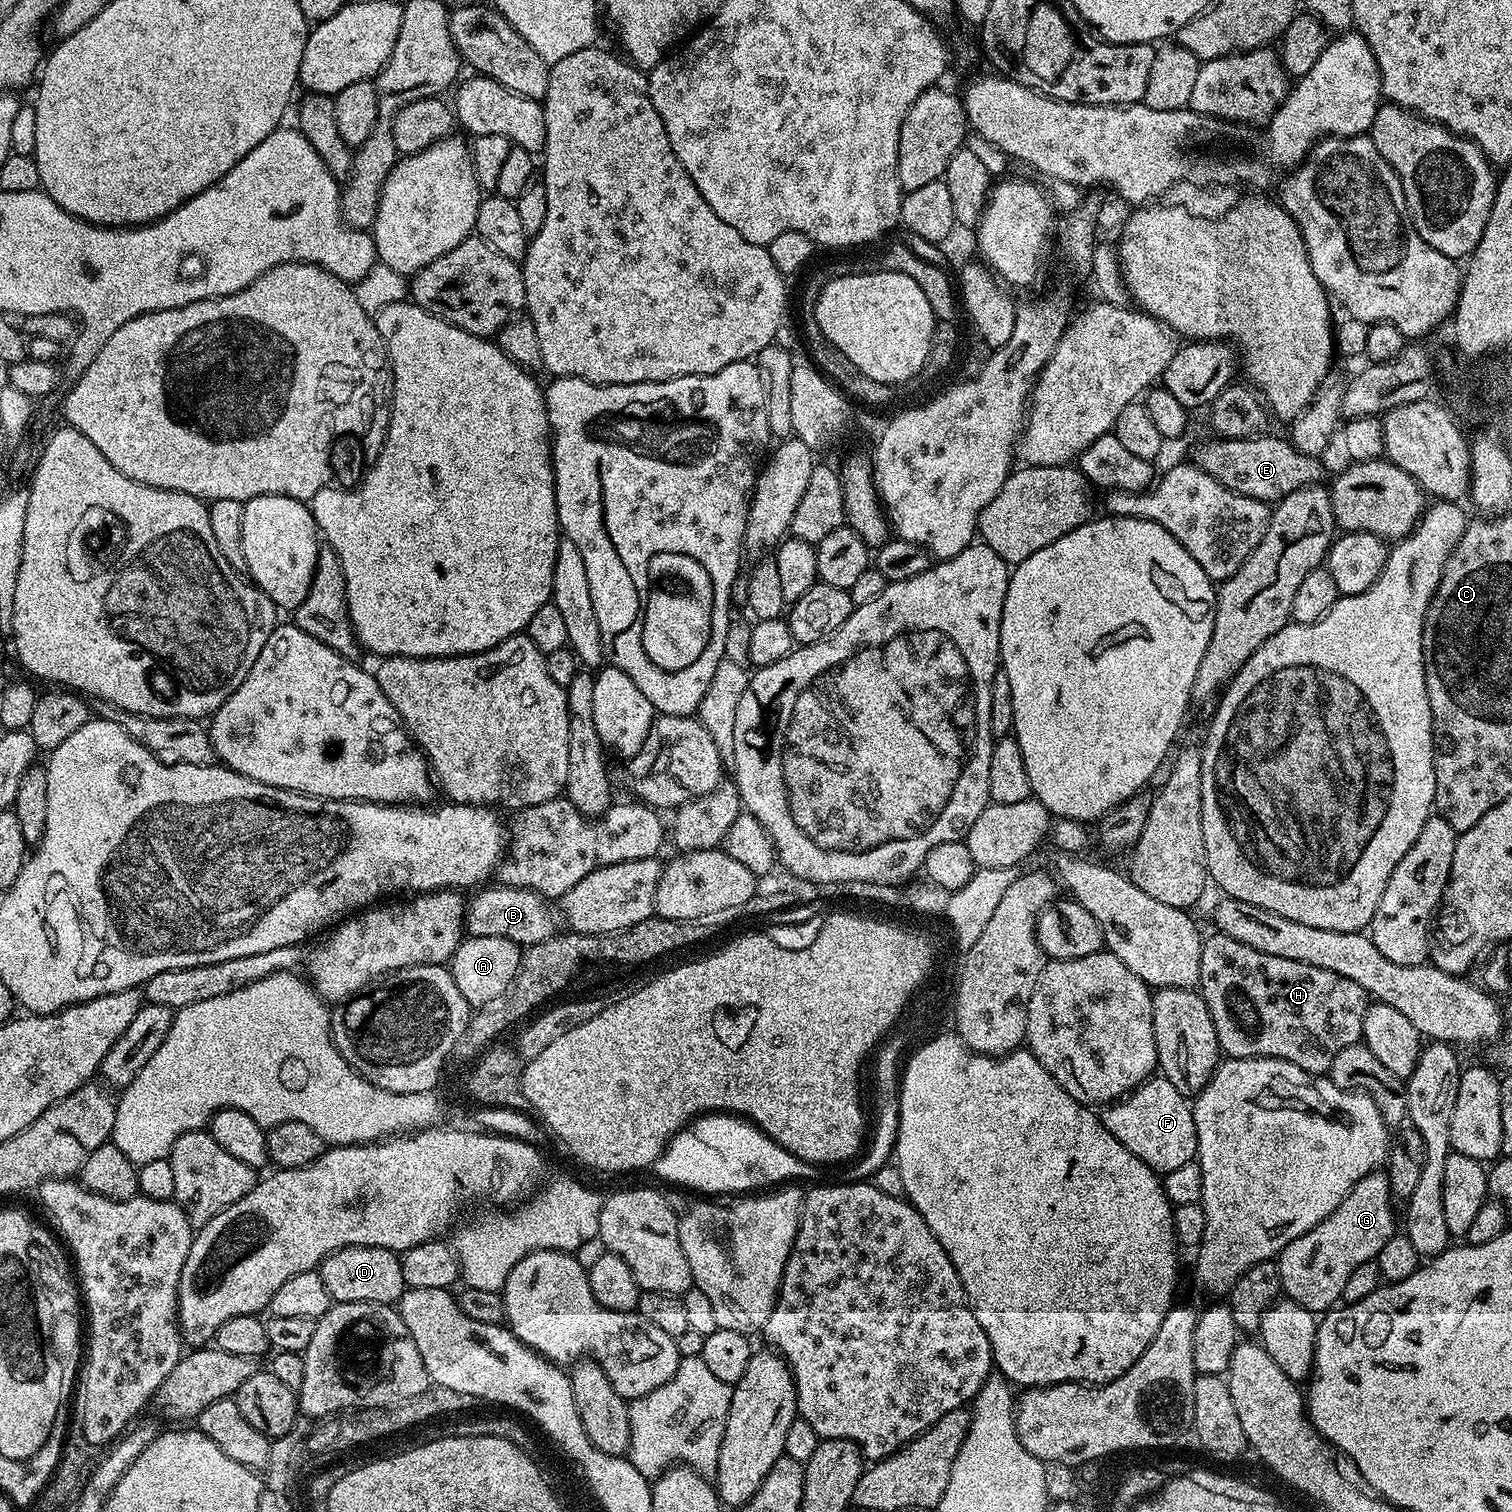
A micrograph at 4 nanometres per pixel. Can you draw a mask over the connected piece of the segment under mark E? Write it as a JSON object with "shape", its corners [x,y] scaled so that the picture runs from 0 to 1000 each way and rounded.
{"shape":[[[834,287],[821,291],[802,290],[800,294],[792,294],[787,304],[813,325],[837,332],[846,332],[856,324],[874,319],[876,317],[873,302],[864,302],[856,296],[854,290],[846,291],[841,288]]]}

